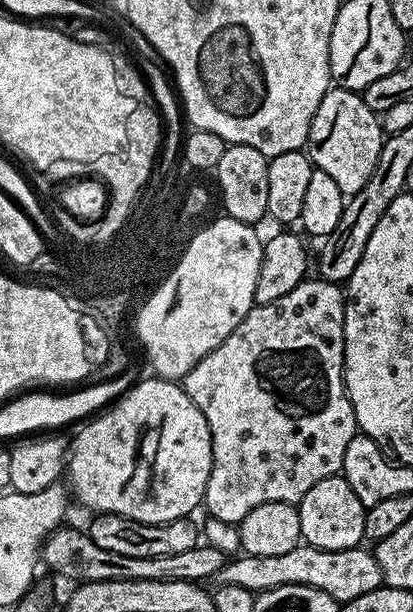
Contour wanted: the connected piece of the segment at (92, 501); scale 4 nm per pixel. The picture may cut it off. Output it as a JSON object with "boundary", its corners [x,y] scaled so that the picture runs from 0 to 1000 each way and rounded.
{"boundary":[[[375,613],[337,623],[186,699],[196,701],[169,721],[160,786],[165,779],[162,791],[182,824],[186,819],[225,832],[225,840],[274,838],[334,855],[390,858],[453,846],[475,830],[487,830],[499,789],[508,783],[513,719],[508,698],[499,698],[499,678],[470,665],[470,652],[450,645],[443,627]]]}

